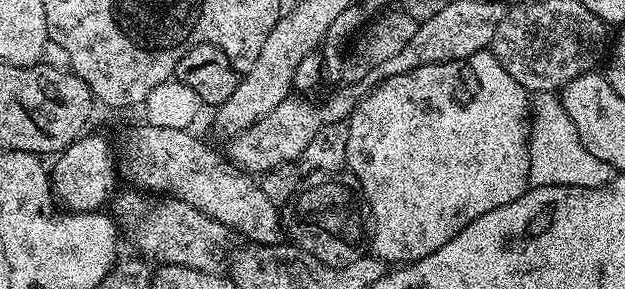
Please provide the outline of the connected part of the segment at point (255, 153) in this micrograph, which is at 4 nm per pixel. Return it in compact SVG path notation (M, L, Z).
M355 89L336 90L325 102L311 102L308 96L289 96L278 104L266 116L262 116L254 124L250 124L244 130L231 135L232 142L226 149L226 154L235 162L241 170L253 175L263 176L270 168L278 168L283 162L296 162L306 152L306 144L314 140L314 132L318 132L326 124L342 122L352 115L352 109L356 107L358 94Z

